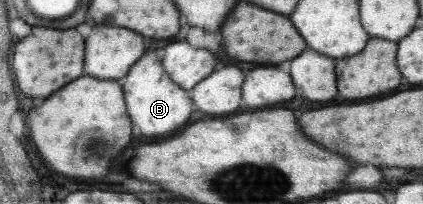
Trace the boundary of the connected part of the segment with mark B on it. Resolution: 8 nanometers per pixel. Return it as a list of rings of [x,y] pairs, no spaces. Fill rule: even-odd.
[[[145,52],[141,58],[137,58],[137,62],[129,67],[127,74],[123,77],[121,89],[128,118],[139,128],[141,136],[147,136],[147,138],[161,138],[161,136],[175,134],[187,124],[191,112],[195,110],[189,92],[182,90],[167,76],[160,59],[154,52]]]

